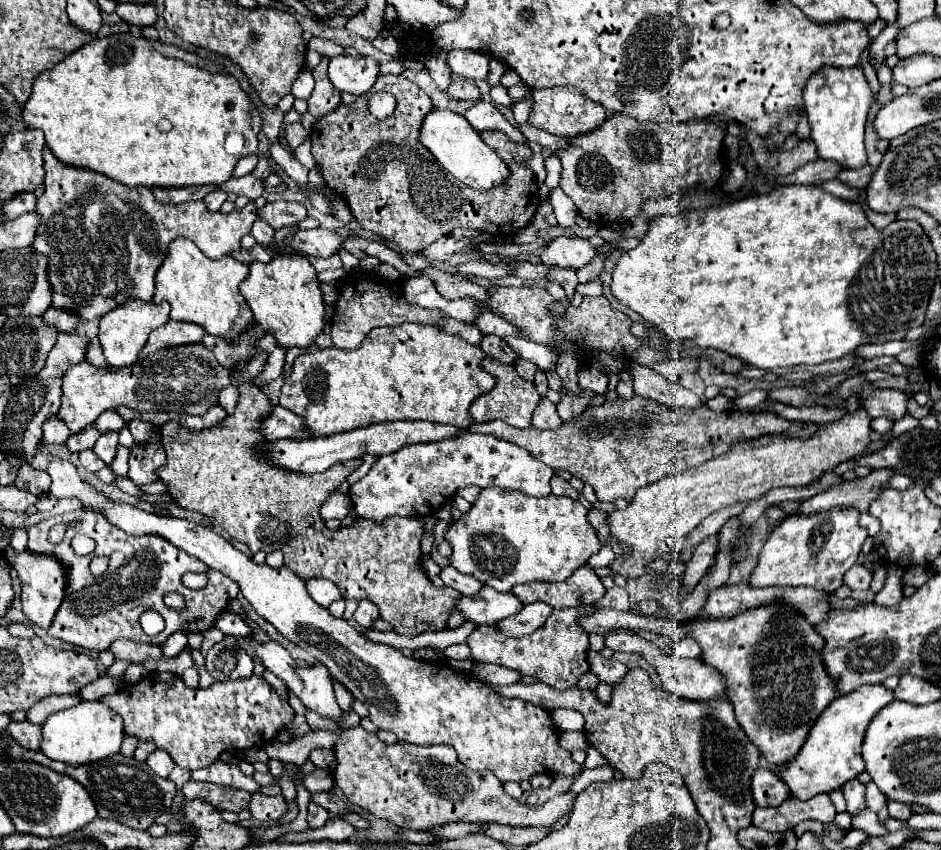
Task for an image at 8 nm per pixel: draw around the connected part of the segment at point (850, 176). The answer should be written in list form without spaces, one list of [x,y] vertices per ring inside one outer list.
[[[863,166],[861,170],[843,170],[839,176],[837,176],[845,186],[849,188],[865,188],[871,180],[871,166]]]

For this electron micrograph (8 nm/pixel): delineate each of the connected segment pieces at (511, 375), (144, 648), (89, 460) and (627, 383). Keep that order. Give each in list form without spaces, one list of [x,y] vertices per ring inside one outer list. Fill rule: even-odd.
[[[485,356],[481,360],[483,364],[483,370],[487,370],[491,376],[495,376],[497,384],[481,394],[473,404],[471,404],[471,418],[475,422],[491,422],[491,420],[503,420],[507,422],[509,426],[515,426],[515,428],[527,428],[531,424],[531,414],[533,410],[537,408],[539,404],[539,392],[535,390],[535,384],[529,382],[529,380],[523,380],[517,370],[513,368],[513,364],[503,364],[491,356]]]
[[[115,640],[111,644],[111,652],[117,660],[127,662],[145,662],[145,660],[159,660],[163,656],[159,646],[151,644],[139,644],[133,640]]]
[[[83,450],[83,452],[79,452],[79,462],[81,462],[81,466],[85,468],[85,470],[89,470],[89,472],[97,472],[97,470],[101,470],[105,464],[103,464],[103,460],[93,452],[93,450]]]
[[[622,371],[620,377],[621,379],[616,387],[616,392],[618,393],[619,397],[623,399],[632,398],[634,392],[631,374],[627,371]]]

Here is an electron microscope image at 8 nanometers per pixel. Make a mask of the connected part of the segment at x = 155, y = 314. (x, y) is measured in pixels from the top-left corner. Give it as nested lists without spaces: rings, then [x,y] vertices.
[[[135,300],[135,302],[125,302],[123,306],[117,306],[115,310],[101,316],[97,338],[101,342],[105,362],[115,368],[131,366],[137,360],[141,348],[147,344],[149,334],[169,320],[169,310],[171,310],[171,306],[167,306],[167,302],[151,304],[151,302]]]

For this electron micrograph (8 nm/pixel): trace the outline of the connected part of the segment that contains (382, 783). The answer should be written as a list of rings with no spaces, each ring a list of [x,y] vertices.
[[[353,726],[341,732],[339,740],[335,742],[335,758],[337,758],[337,768],[333,772],[333,778],[337,786],[343,790],[343,794],[347,796],[347,800],[407,830],[429,830],[433,826],[451,824],[451,822],[499,822],[509,826],[551,826],[565,814],[571,814],[577,798],[577,794],[565,792],[553,796],[543,806],[527,808],[519,800],[507,796],[503,784],[491,772],[467,770],[467,766],[463,766],[455,758],[455,750],[451,750],[449,746],[411,746],[407,742],[397,742],[387,746],[377,738],[377,734],[367,732],[363,726]]]

